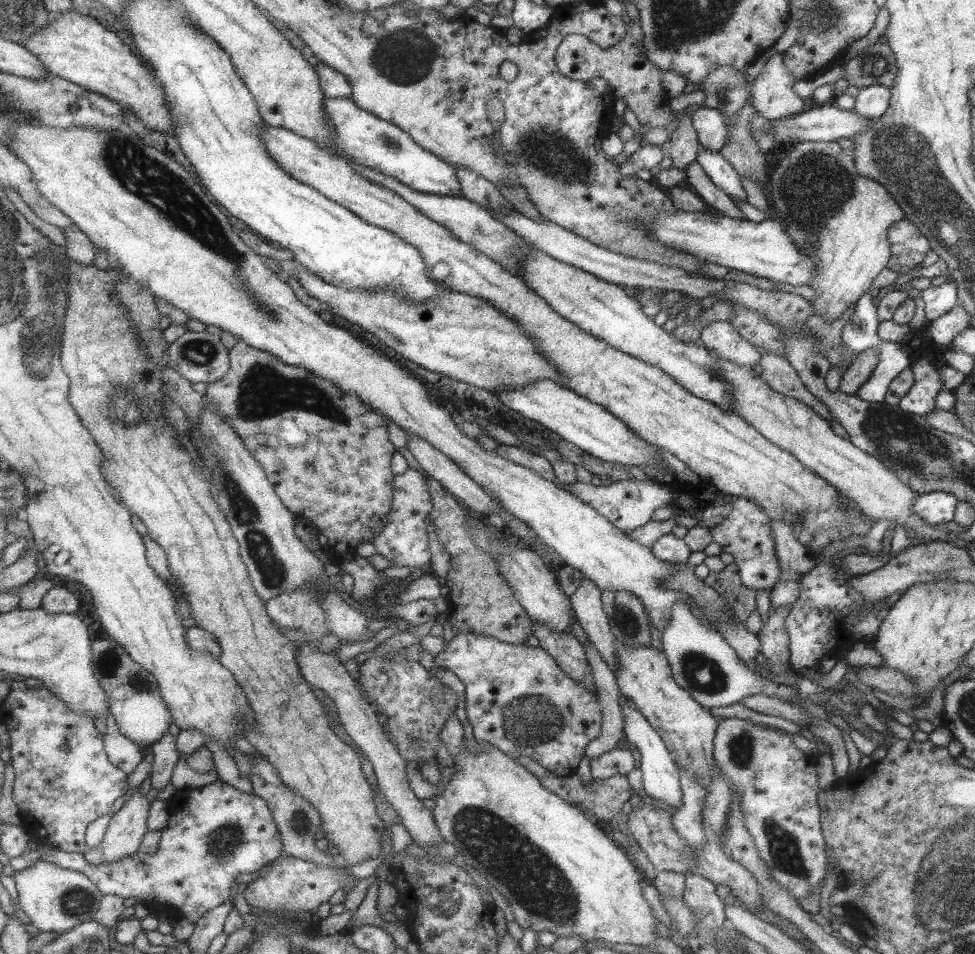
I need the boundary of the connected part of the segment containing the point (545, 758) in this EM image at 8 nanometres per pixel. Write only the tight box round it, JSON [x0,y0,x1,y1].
[433,631,603,777]

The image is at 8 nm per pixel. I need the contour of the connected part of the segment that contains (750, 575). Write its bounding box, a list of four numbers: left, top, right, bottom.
[695,495,780,589]

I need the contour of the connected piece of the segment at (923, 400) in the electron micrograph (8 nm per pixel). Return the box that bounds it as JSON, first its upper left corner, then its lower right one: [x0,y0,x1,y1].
[897,355,941,417]

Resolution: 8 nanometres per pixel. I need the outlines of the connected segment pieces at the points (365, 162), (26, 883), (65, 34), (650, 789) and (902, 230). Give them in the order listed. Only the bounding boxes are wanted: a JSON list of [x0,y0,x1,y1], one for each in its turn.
[[324,97,460,196],[14,860,104,935],[22,11,174,137],[619,694,684,810],[888,220,931,273]]

